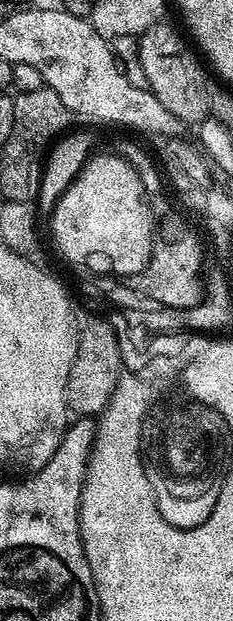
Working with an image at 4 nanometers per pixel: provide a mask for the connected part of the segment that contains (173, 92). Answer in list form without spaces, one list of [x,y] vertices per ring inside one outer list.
[[[163,21],[149,27],[138,37],[137,64],[147,79],[147,89],[160,100],[168,111],[180,119],[184,125],[199,124],[209,116],[210,93],[206,73],[197,52],[182,39],[181,35]]]

